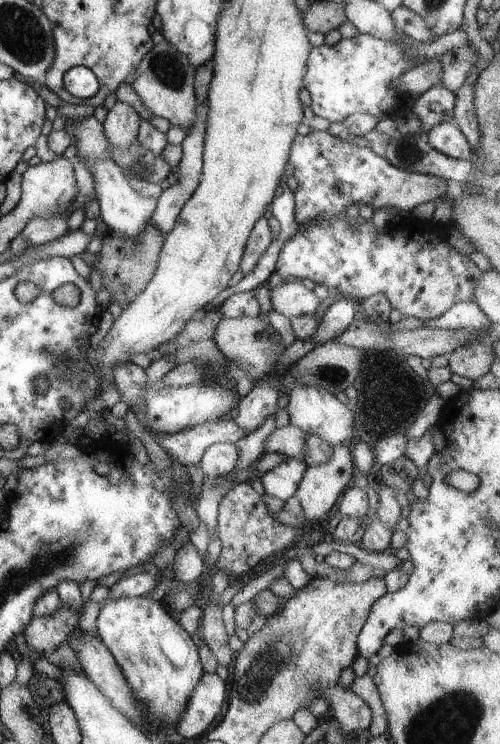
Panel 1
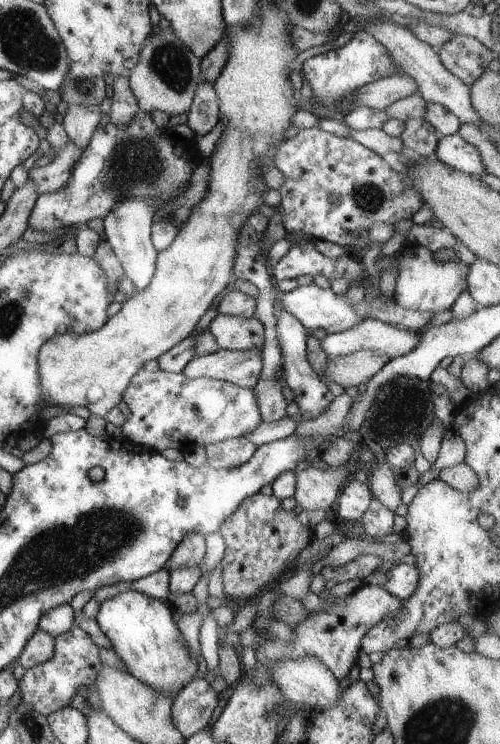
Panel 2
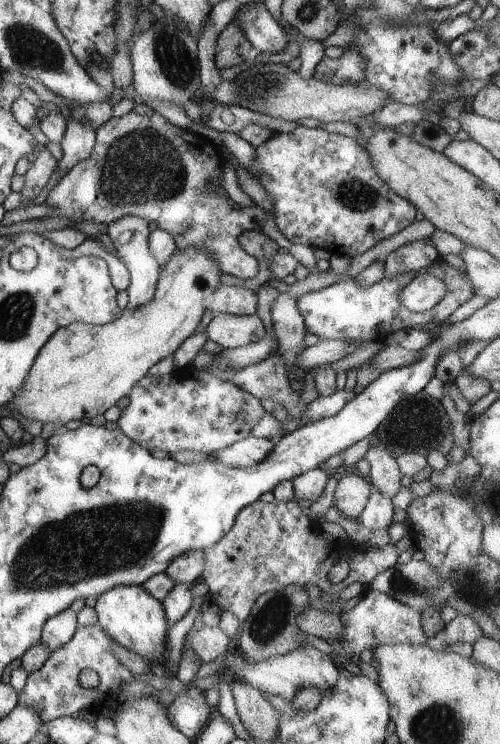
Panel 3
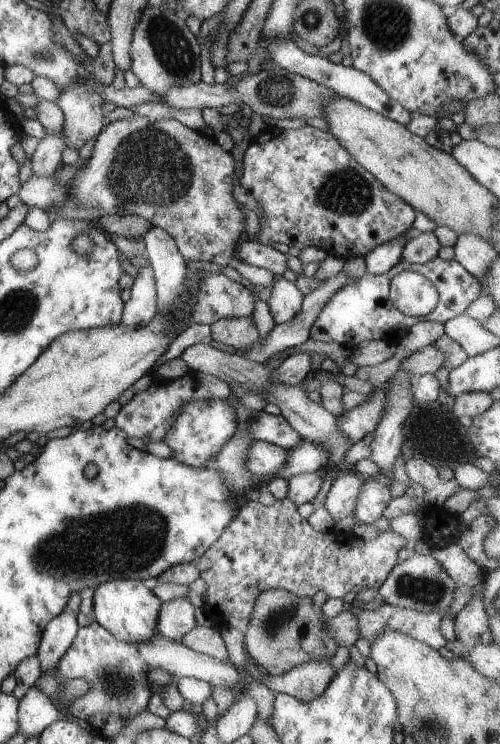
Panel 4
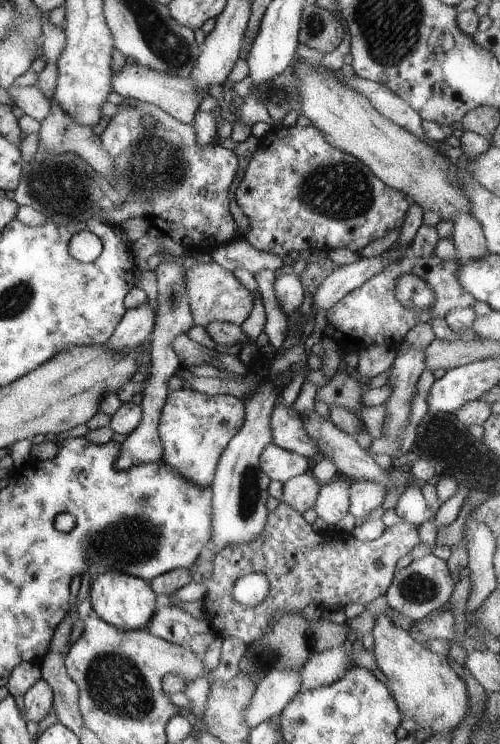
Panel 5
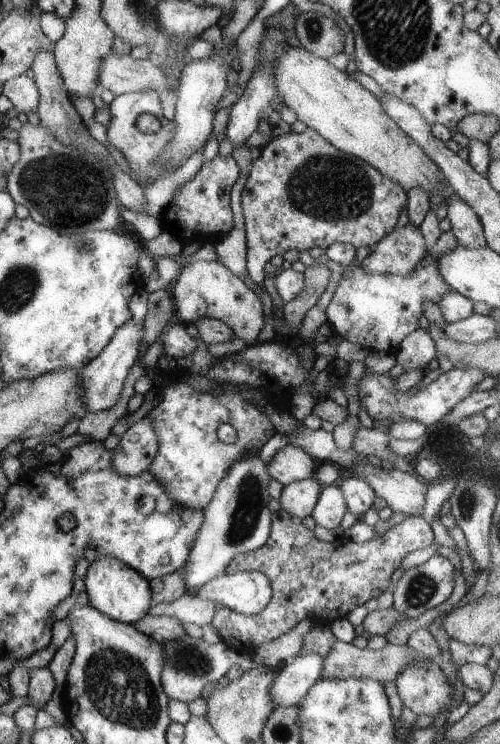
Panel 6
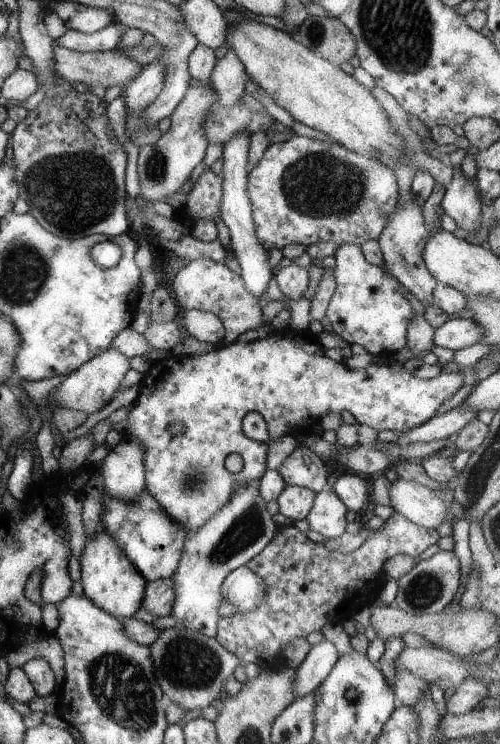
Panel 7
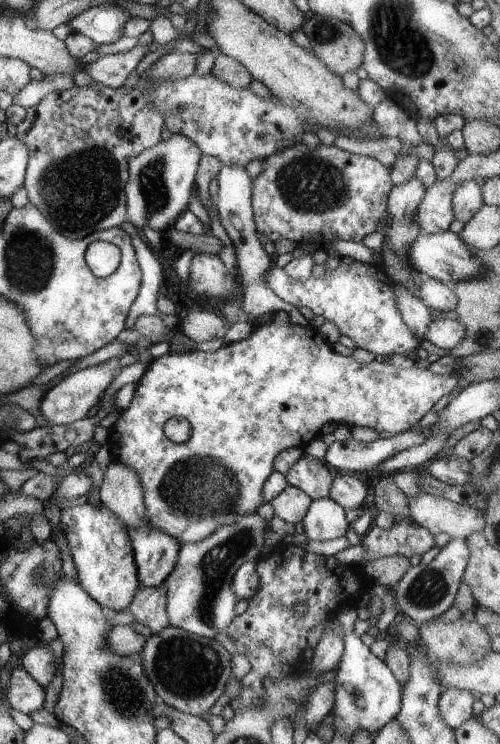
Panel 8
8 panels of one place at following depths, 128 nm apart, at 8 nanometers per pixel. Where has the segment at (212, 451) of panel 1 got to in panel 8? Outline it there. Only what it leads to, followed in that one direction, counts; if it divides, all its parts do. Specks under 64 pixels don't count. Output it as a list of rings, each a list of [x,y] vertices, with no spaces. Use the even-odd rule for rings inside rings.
[[[304,453],[284,476],[290,486],[303,490],[312,500],[316,500],[329,496],[335,472],[322,458]]]

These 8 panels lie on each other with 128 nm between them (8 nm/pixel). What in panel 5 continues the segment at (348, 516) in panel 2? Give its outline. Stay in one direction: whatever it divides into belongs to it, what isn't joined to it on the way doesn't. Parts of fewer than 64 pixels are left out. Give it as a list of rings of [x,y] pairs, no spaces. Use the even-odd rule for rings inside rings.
[[[338,477],[320,487],[313,509],[316,510],[317,516],[324,519],[331,529],[348,514],[351,503],[349,499],[350,483],[349,479]]]

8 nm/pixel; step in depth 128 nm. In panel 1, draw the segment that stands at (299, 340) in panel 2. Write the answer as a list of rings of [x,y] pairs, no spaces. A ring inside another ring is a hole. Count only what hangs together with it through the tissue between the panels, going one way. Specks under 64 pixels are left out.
[[[295,383],[289,392],[286,410],[288,410],[290,417],[290,424],[301,428],[310,435],[319,436],[330,444],[332,448],[344,443],[351,445],[355,441],[355,411],[353,407],[345,405],[336,399],[332,393],[320,392],[317,388],[305,387]]]

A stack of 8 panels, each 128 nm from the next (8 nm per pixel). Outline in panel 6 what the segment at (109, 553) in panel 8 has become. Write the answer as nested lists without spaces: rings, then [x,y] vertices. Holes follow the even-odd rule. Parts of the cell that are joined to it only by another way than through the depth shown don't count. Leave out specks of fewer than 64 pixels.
[[[99,554],[97,560],[87,568],[84,581],[89,605],[116,622],[134,625],[148,614],[152,606],[149,580],[118,559]]]

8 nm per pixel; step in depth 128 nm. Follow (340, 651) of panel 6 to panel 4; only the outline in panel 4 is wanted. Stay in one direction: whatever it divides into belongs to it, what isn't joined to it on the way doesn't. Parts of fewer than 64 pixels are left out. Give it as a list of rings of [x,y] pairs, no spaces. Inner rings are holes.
[[[318,658],[297,665],[282,676],[272,676],[264,672],[262,683],[274,691],[274,694],[284,693],[301,702],[310,702],[320,697],[336,673],[329,660]]]

